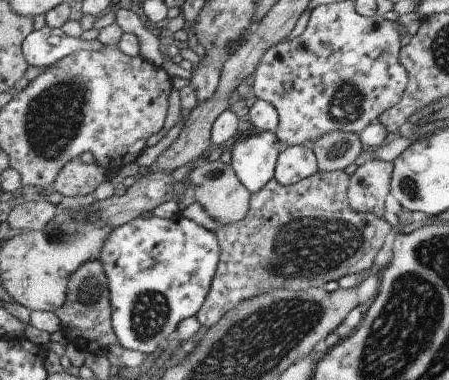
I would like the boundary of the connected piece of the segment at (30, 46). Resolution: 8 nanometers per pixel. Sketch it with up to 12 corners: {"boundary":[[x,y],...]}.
{"boundary":[[46,25],[21,43],[28,65],[46,67],[78,50],[104,51],[95,39]]}

